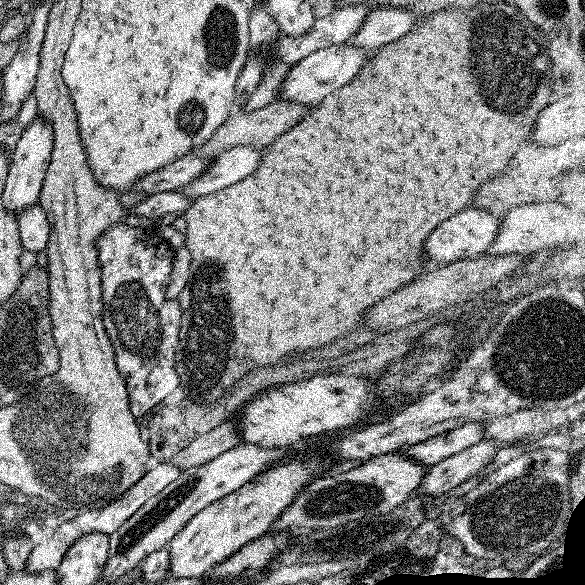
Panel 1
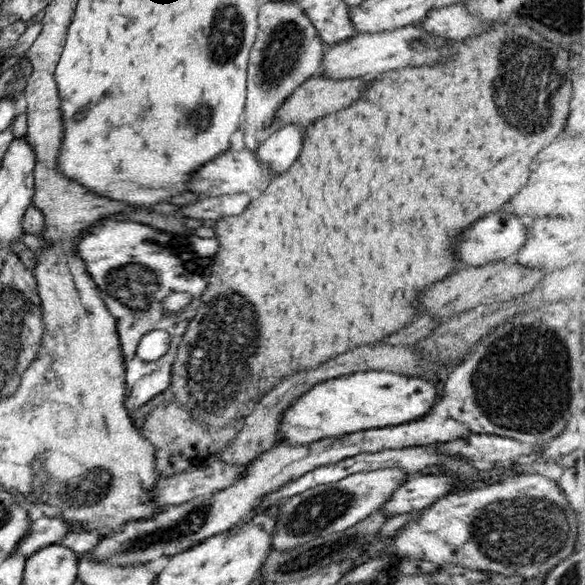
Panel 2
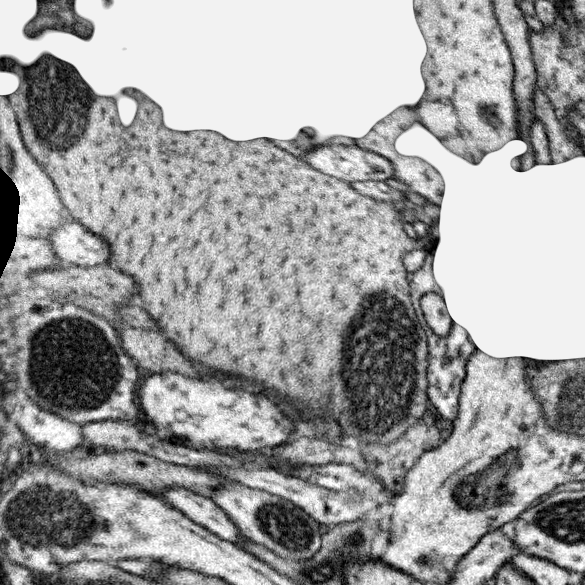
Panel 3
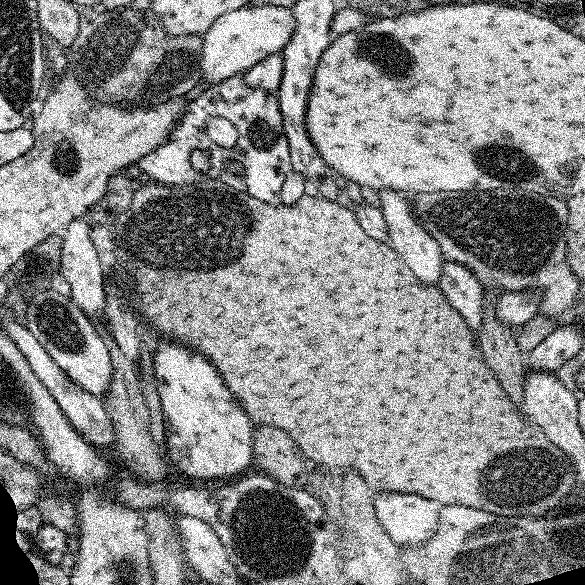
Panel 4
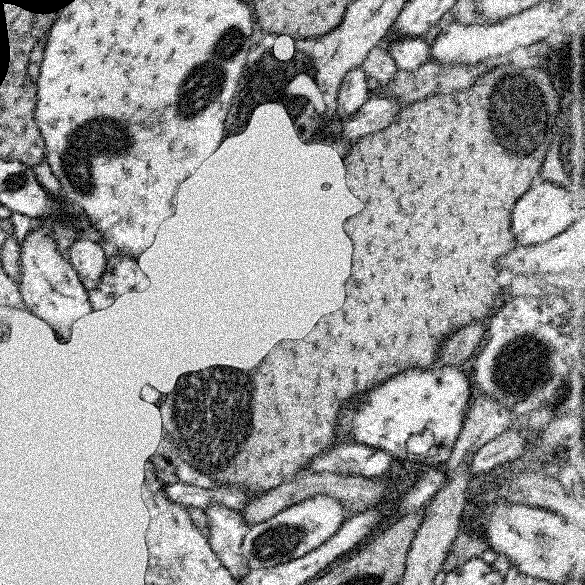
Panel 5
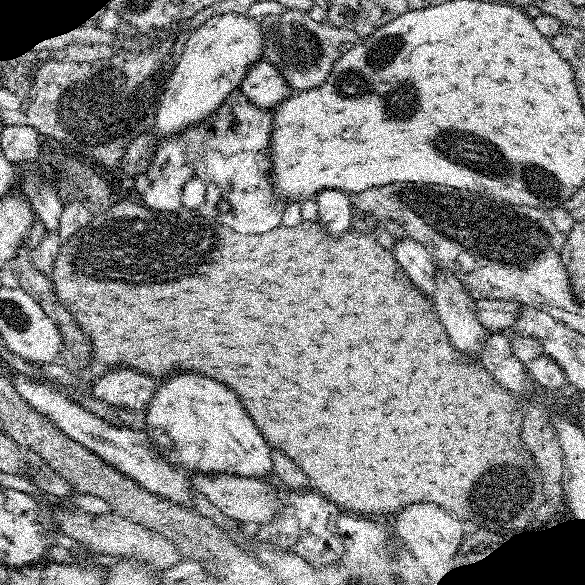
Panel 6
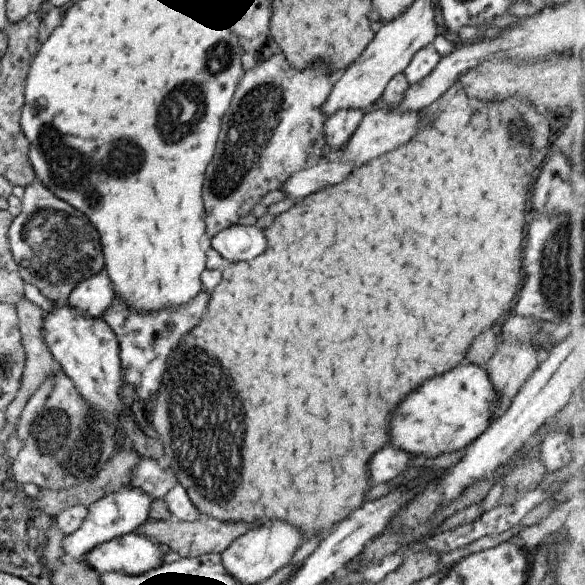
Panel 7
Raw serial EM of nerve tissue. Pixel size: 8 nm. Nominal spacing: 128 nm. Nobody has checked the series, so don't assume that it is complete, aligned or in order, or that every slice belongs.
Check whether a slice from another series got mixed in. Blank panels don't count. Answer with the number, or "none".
none

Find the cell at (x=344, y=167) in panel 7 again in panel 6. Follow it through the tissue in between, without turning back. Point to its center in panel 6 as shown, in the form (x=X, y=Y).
(x=414, y=260)

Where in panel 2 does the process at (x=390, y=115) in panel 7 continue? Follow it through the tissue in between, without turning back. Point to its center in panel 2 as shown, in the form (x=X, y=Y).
(x=243, y=171)

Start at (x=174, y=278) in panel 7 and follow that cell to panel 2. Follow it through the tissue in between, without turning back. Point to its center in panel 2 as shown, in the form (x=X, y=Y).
(x=153, y=59)

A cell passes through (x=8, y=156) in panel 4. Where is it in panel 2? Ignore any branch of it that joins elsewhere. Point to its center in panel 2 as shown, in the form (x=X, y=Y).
(x=131, y=584)

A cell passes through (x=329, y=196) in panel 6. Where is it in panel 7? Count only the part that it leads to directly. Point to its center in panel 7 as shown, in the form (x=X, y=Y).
(x=240, y=243)

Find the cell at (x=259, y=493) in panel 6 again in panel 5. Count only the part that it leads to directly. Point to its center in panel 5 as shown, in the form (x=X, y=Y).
(x=487, y=419)

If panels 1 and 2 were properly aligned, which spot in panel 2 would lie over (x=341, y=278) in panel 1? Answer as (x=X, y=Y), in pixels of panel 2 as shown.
(x=352, y=276)

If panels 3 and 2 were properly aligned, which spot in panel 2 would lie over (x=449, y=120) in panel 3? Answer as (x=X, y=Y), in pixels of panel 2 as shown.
(x=121, y=124)

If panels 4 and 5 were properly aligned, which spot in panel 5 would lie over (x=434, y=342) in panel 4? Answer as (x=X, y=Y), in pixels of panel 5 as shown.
(x=366, y=165)

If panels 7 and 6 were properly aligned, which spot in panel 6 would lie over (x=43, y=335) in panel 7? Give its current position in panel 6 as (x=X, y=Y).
(x=196, y=33)

